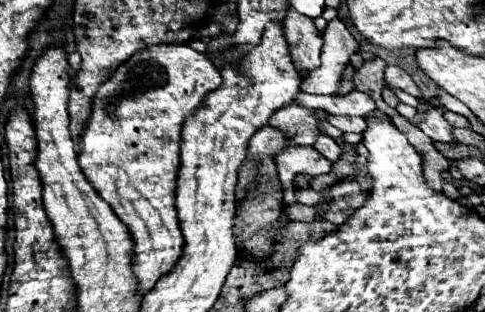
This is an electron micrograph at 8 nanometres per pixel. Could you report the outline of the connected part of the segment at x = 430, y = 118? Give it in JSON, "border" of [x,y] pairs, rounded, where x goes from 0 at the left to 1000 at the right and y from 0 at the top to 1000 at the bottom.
{"border":[[[893,343],[889,356],[876,362],[876,375],[864,394],[864,413],[889,446],[889,452],[909,452],[909,458],[938,458],[934,439],[934,407],[930,394],[918,381],[913,356]]]}

